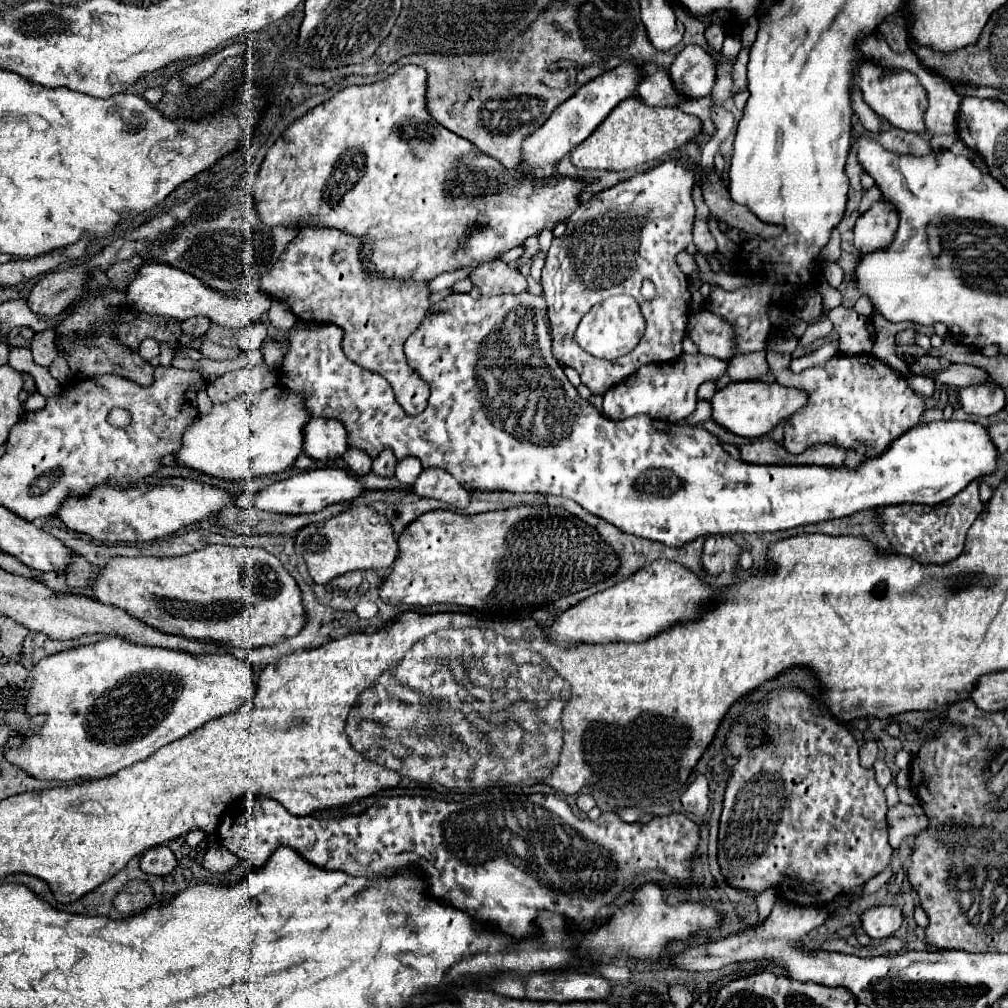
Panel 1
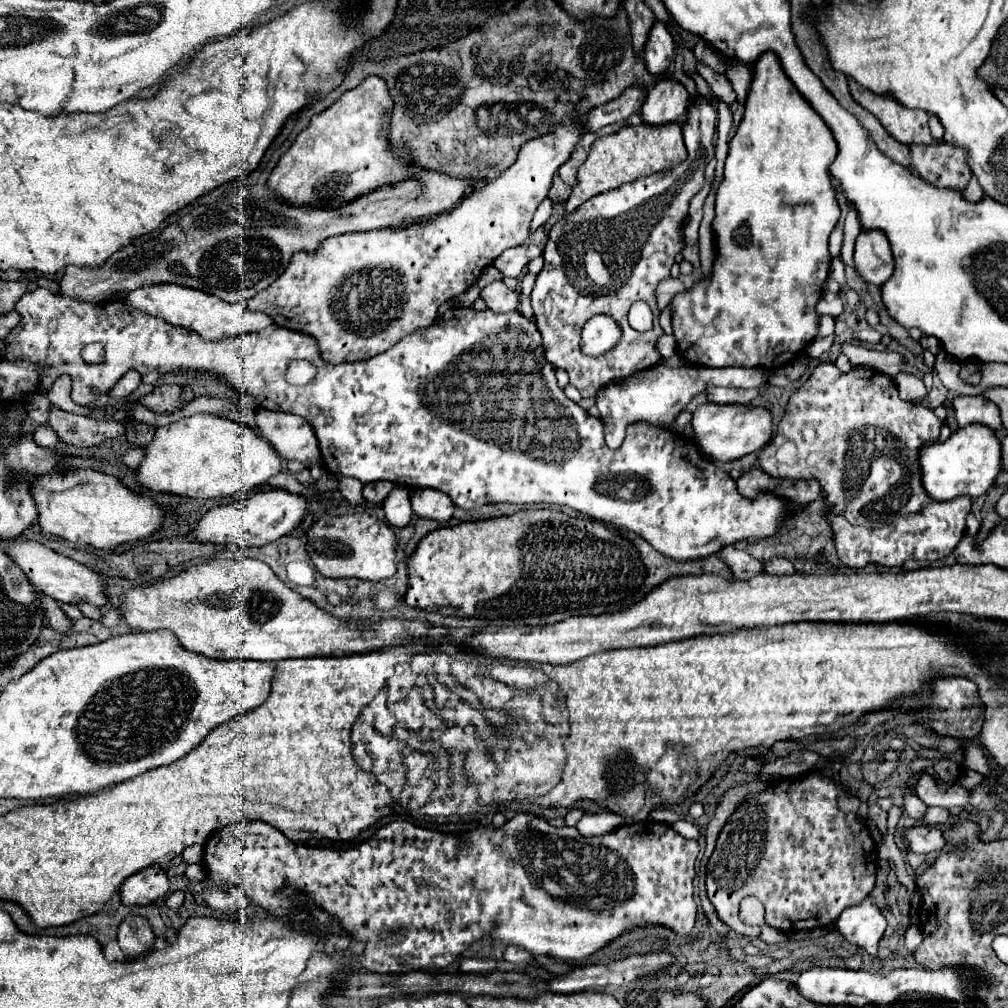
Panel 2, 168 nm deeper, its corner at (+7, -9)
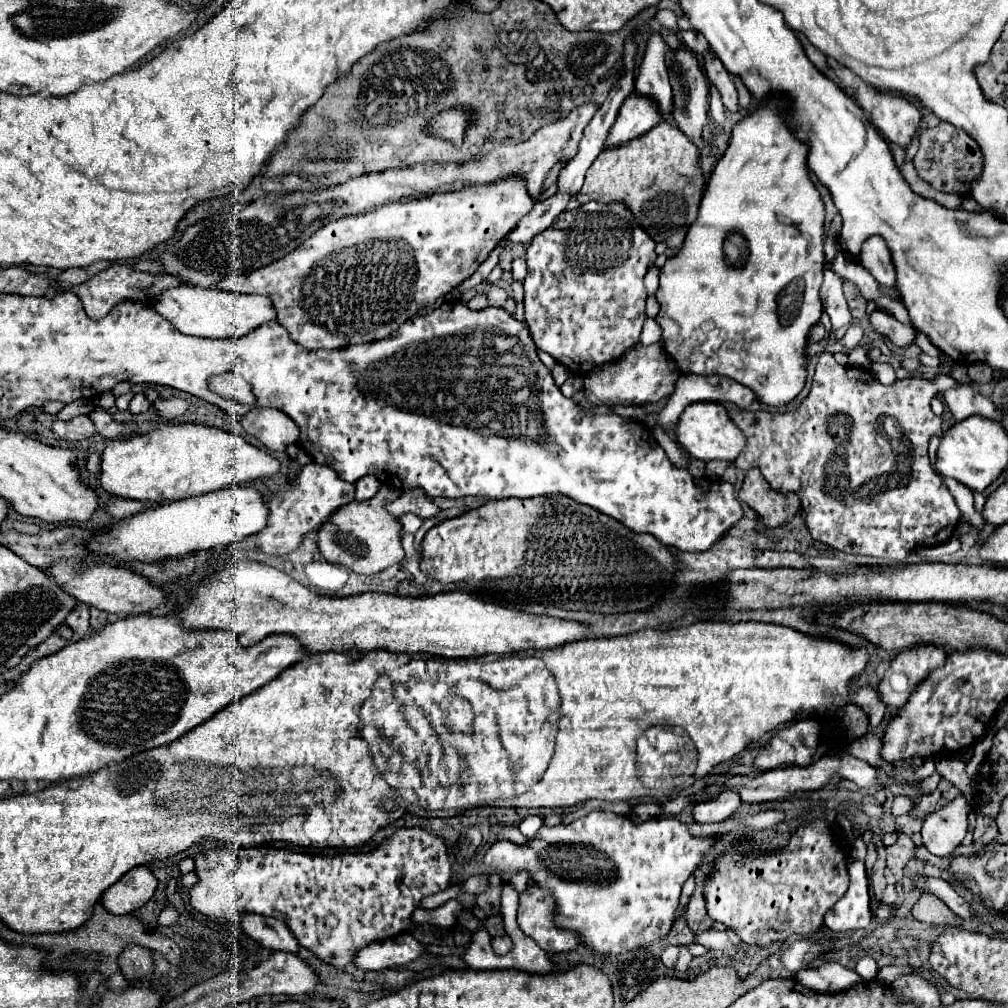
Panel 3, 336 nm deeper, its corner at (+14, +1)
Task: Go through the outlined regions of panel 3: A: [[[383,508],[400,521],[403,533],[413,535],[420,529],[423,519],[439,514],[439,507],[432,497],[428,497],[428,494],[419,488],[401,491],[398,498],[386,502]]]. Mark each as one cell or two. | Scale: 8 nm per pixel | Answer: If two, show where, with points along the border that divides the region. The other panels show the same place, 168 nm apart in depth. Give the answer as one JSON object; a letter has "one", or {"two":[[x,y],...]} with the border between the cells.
{"A":{"two":[[396,518],[401,513],[410,512],[422,519]]}}

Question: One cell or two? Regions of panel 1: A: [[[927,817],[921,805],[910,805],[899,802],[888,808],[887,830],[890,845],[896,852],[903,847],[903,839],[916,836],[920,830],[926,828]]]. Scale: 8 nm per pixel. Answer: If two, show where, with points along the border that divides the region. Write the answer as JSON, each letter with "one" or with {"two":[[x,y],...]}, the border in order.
{"A":"one"}

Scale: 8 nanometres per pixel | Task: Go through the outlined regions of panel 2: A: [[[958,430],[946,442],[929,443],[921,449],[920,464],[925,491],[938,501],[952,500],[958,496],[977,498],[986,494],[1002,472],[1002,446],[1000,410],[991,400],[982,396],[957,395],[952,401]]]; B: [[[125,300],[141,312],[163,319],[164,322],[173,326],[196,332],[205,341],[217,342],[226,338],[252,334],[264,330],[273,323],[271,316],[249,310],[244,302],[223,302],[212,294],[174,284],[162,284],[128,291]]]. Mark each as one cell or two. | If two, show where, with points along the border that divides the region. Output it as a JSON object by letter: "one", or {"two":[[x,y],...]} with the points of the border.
{"A":{"two":[[960,427],[969,424],[982,424],[999,432]]},"B":"one"}

